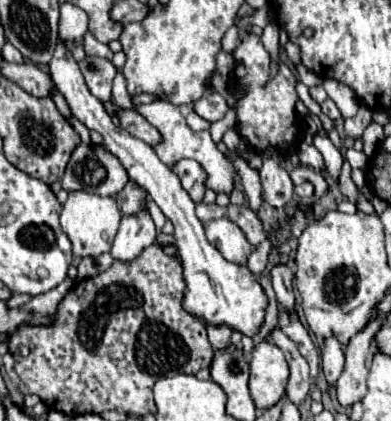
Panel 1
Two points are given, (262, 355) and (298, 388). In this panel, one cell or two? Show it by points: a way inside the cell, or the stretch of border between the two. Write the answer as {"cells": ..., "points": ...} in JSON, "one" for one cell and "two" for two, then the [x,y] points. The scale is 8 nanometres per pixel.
{"cells":"two","points":[[269,341],[275,344],[275,346],[278,346],[283,351],[287,364],[289,365],[290,376],[286,387],[286,399]]}

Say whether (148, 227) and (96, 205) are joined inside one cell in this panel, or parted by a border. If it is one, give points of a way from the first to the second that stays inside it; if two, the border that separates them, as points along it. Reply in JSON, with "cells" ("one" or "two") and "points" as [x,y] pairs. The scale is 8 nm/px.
{"cells":"two","points":[[110,253],[110,249],[112,248],[115,236],[117,235],[122,217],[124,215]]}

